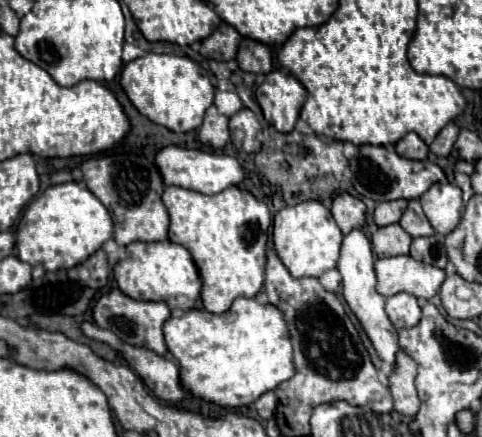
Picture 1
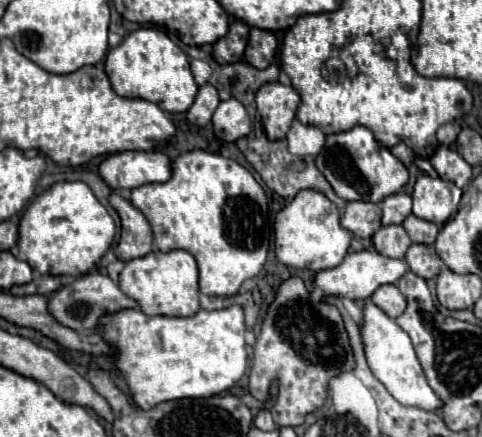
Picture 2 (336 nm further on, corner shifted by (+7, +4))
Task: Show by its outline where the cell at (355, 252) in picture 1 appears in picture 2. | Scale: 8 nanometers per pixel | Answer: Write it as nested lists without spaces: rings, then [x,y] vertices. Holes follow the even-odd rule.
[[[365,300],[363,306],[363,324],[361,324],[361,340],[365,346],[365,356],[369,362],[371,372],[375,378],[387,388],[387,392],[405,406],[417,406],[423,410],[437,410],[441,408],[439,396],[429,388],[423,368],[415,356],[413,344],[409,334],[397,326],[395,320],[391,320],[381,308],[377,308],[371,300]]]

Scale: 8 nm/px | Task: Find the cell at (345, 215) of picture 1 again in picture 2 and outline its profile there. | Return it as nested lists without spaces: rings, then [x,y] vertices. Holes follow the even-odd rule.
[[[349,202],[341,216],[341,226],[359,238],[371,238],[381,228],[381,208],[373,202]]]

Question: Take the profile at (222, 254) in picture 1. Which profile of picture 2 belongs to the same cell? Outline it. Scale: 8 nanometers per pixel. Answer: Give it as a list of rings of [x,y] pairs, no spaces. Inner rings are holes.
[[[193,150],[193,152],[187,152],[177,156],[173,160],[173,174],[171,174],[171,180],[165,182],[165,184],[145,184],[145,186],[139,186],[131,192],[131,204],[135,208],[139,208],[145,218],[149,220],[151,228],[153,228],[153,248],[152,251],[159,250],[160,252],[169,252],[169,250],[187,250],[189,254],[195,256],[197,260],[197,268],[199,268],[199,290],[207,296],[235,296],[241,288],[241,284],[253,276],[257,276],[261,272],[261,268],[265,266],[265,260],[267,260],[267,250],[269,250],[269,236],[271,236],[271,230],[267,226],[267,196],[265,196],[265,190],[259,186],[259,182],[251,176],[249,170],[245,170],[241,164],[229,160],[229,158],[223,157],[220,153],[203,152],[203,150]]]

